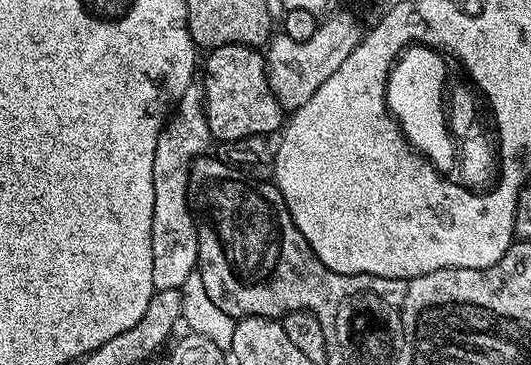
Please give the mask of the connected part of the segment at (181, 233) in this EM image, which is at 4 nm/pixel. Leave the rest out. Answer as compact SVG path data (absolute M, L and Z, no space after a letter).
M194 81L186 89L186 93L182 93L180 102L175 104L174 110L171 112L170 118L165 122L164 128L160 130L158 137L158 145L154 149L154 217L152 218L152 256L154 257L154 273L152 274L152 285L156 291L165 291L166 289L179 289L186 281L186 277L190 277L190 273L196 270L196 258L198 257L198 223L194 218L194 212L188 201L188 170L190 165L201 155L209 150L208 146L214 143L210 129L208 128L208 121L204 118L204 89L199 82Z

